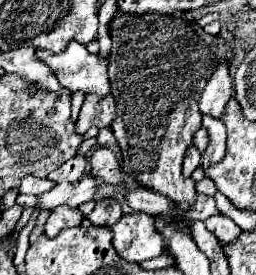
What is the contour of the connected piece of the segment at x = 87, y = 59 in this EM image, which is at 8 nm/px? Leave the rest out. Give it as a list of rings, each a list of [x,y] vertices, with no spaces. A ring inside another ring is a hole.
[[[71,41],[71,45],[67,45],[61,53],[35,49],[35,59],[43,61],[55,73],[59,83],[73,93],[81,91],[83,95],[93,93],[101,97],[109,93],[109,59],[99,59],[97,55],[91,55],[77,41]]]

